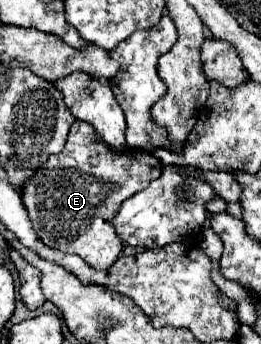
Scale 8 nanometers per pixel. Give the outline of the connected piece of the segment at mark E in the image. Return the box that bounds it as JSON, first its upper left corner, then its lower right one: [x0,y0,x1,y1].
[21,121,163,269]

